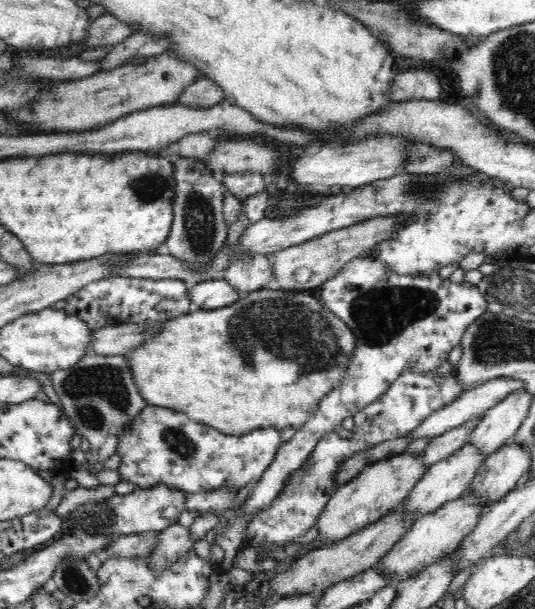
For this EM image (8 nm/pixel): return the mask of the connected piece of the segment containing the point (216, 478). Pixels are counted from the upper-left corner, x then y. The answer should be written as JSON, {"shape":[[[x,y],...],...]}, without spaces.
{"shape":[[[147,405],[133,420],[132,428],[123,429],[118,437],[116,454],[121,457],[118,467],[120,480],[137,485],[138,490],[152,489],[163,485],[185,495],[204,492],[227,491],[238,492],[241,488],[252,485],[269,468],[275,459],[277,450],[283,444],[281,432],[275,428],[252,430],[251,434],[226,435],[216,428],[204,425],[179,414],[177,410],[165,410],[155,405]]]}

